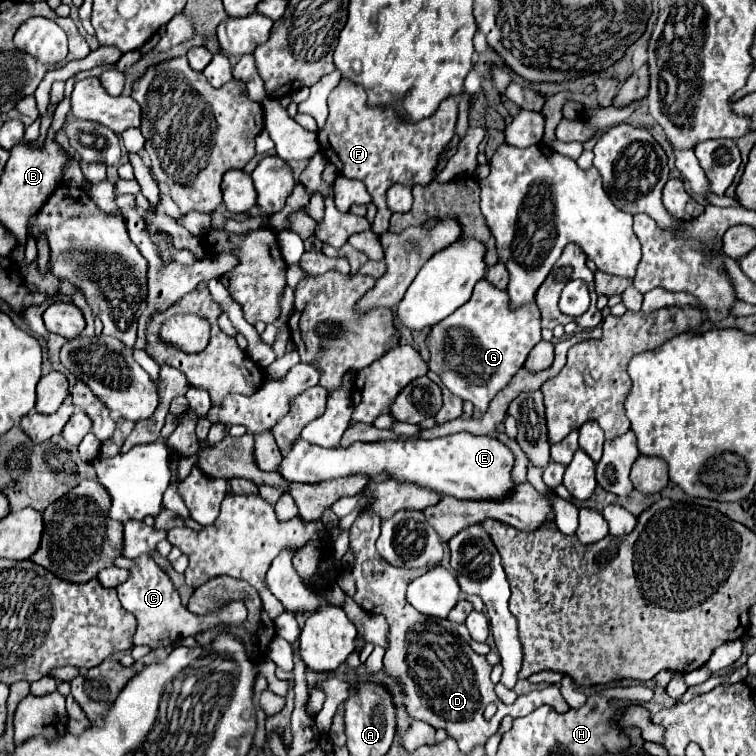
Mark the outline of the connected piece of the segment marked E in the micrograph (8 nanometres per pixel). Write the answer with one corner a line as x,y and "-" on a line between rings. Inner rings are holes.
459,432
435,440
409,440
409,442
375,442
353,444
349,448
321,448
297,440
283,456
277,472
287,482
317,484
341,476
375,476
383,470
399,482
413,482
417,486
455,496
459,500
505,500
515,492
517,482
511,476
515,466
513,452
491,436
473,436

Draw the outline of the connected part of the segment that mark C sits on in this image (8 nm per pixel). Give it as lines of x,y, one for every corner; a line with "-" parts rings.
143,554
137,556
135,566
129,568
129,578
117,586
117,596
121,606
131,612
137,620
137,630
133,636
133,644
135,646
149,646
149,648
159,648
159,646
173,646
177,640
185,638
185,636
195,636
197,632
211,628
215,624
243,624
247,618
247,608
243,602
239,600
231,600
227,602
223,608
211,610
207,614
191,614
185,606
181,606
181,598
173,586
173,582
169,580
169,576
153,562
151,556

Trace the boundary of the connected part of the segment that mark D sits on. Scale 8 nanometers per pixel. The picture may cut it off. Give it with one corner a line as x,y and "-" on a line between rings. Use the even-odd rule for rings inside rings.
365,510
359,514
359,518
351,526
351,548
355,552
355,570
353,578
357,582
355,602
361,604
365,612
381,614
389,622
389,648
385,652
385,674
395,678
401,684
403,690
403,706
407,714
415,720
427,722
433,728
443,728
449,738
455,738
461,752
471,752
477,744
485,744
499,728
499,722
505,716
527,716
529,712
537,710
539,706
551,706
555,712
565,713
569,710
567,702
563,700
557,686
549,686
545,690
529,692
525,696
519,696
515,704
507,706
503,704
495,694
495,684
491,682
491,664
485,660
485,656
479,656
471,650
471,646
457,634
455,626
449,620
433,620
433,616
421,616
415,608
409,608
405,604
405,592
409,584
417,577
437,565
429,565
420,569
397,568
383,560
385,572
379,580
369,582
363,572
361,564
371,558
379,558
379,552
375,550
375,542
379,536
379,524
381,520
-
487,704
497,704
497,714
493,720
483,718
483,710

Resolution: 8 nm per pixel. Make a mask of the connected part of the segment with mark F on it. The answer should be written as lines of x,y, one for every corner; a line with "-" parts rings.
341,80
337,88
329,94
329,116
319,130
317,140
323,148
321,154
337,166
337,172
345,178
357,178
365,182
373,204
377,206
377,216
373,222
373,232
383,234
389,228
391,210
387,206
387,188
393,184
407,186
427,186
435,178
435,168
439,164
441,152
447,148
455,134
457,122
457,102
455,96
449,96
441,102
437,112
419,122
407,122
395,114
391,106
369,108
365,90
351,82

